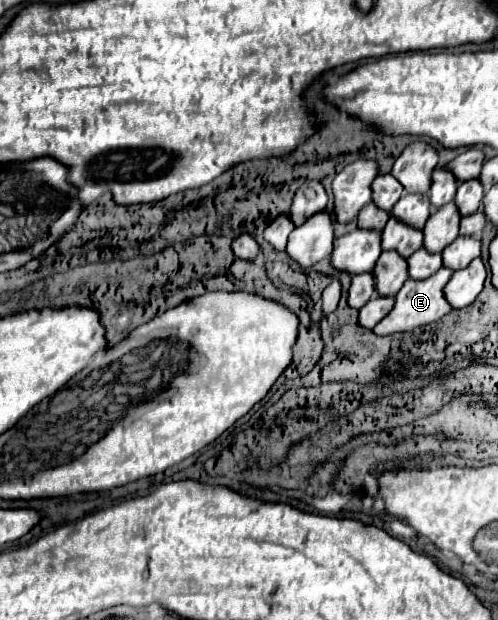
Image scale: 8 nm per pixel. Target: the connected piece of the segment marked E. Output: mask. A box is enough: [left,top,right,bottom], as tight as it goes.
[373,267,453,335]

